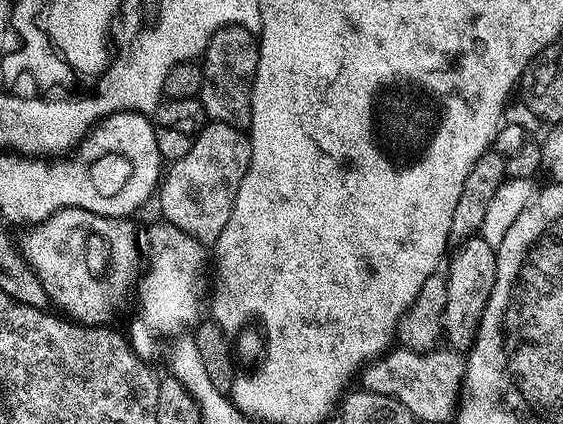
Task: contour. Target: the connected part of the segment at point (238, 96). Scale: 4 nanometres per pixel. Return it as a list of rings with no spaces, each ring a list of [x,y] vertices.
[[[222,25],[208,41],[202,54],[204,79],[198,98],[208,121],[226,123],[245,131],[252,128],[252,88],[258,71],[260,43],[247,25]]]

